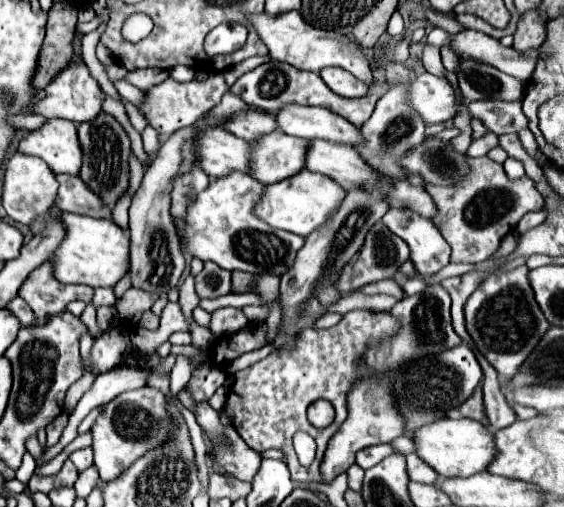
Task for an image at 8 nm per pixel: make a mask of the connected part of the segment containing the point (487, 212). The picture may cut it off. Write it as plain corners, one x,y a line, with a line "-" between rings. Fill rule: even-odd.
488,157
466,159
470,173
458,185
426,185
434,205
438,207
438,219
434,219
440,231
446,231
446,241
452,247
452,263
482,263
498,247
502,235
506,235
526,213
540,211
544,205
542,195
536,191
534,181
522,177
510,181
500,163

